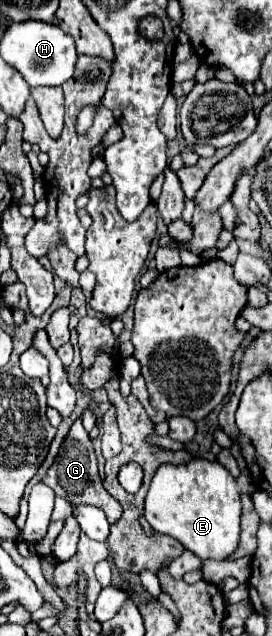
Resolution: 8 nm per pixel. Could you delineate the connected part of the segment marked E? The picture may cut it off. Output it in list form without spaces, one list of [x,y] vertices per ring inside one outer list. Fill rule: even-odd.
[[[193,459],[185,465],[163,463],[151,481],[145,499],[145,517],[157,533],[177,539],[199,559],[223,561],[237,549],[239,543],[239,493],[254,491],[255,485],[253,480],[251,482],[251,476],[240,475],[233,479],[229,471],[217,461]]]

